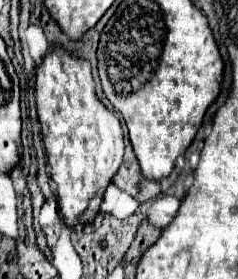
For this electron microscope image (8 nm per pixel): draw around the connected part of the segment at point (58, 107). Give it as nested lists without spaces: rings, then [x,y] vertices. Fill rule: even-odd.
[[[60,47],[48,51],[44,61],[36,67],[36,103],[50,179],[56,183],[60,215],[72,229],[78,223],[94,223],[102,195],[122,165],[124,135],[120,119],[98,99],[90,63],[68,55]]]

